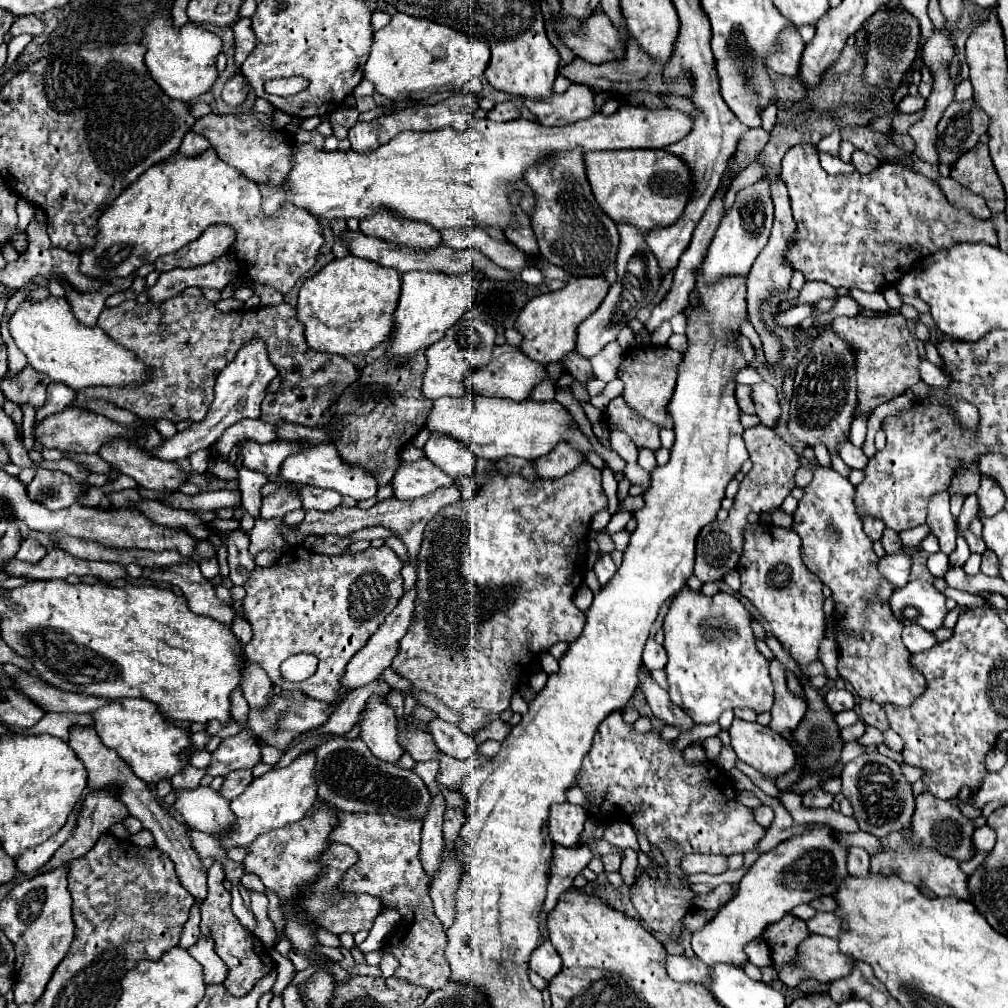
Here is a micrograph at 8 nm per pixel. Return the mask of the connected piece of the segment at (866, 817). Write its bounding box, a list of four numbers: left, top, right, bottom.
[841,752,915,838]

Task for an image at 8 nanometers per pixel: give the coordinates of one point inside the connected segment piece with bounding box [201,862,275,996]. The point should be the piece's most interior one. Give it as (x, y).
(234, 945)

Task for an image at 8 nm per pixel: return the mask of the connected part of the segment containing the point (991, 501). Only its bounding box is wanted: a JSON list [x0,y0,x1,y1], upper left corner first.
[977,476,1005,516]

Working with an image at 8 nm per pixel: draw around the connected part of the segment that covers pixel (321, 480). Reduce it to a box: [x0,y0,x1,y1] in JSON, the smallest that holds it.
[281,442,377,500]

